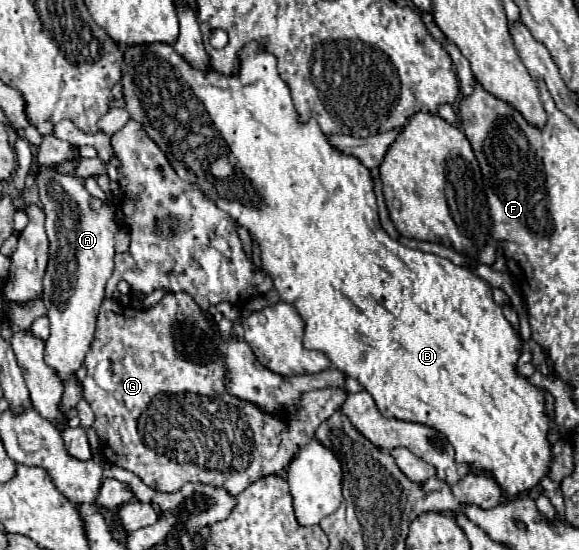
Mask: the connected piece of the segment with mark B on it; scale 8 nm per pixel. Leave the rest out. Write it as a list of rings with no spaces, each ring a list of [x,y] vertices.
[[[250,42],[242,50],[242,62],[240,62],[238,76],[222,76],[214,70],[208,70],[206,74],[200,70],[194,70],[168,44],[132,46],[132,48],[124,50],[120,84],[124,86],[126,110],[130,112],[130,116],[134,120],[144,122],[148,136],[164,150],[172,168],[176,170],[176,174],[190,184],[198,184],[200,190],[208,198],[212,198],[212,202],[218,208],[228,212],[234,222],[248,228],[248,232],[258,240],[260,252],[262,252],[264,272],[268,272],[272,276],[274,288],[278,290],[280,298],[288,304],[294,304],[294,308],[300,312],[300,316],[306,322],[304,348],[324,352],[340,372],[356,378],[366,388],[366,392],[374,398],[382,416],[418,422],[418,424],[426,424],[430,428],[436,428],[454,446],[456,462],[472,464],[476,470],[488,472],[496,480],[496,484],[500,484],[500,488],[504,490],[504,494],[508,498],[516,498],[520,494],[530,492],[532,488],[536,488],[542,482],[542,478],[546,478],[550,474],[550,466],[554,462],[554,456],[552,456],[552,442],[548,440],[550,418],[546,414],[546,396],[544,396],[544,390],[530,384],[530,380],[526,376],[520,376],[516,370],[520,354],[528,352],[530,344],[526,340],[522,342],[520,334],[504,318],[502,306],[494,302],[492,288],[486,280],[476,276],[470,268],[454,266],[448,258],[408,248],[408,246],[400,244],[398,240],[392,240],[384,232],[384,228],[380,226],[380,220],[378,220],[370,170],[364,168],[356,158],[340,154],[338,150],[334,150],[328,144],[326,134],[322,134],[322,130],[318,128],[316,120],[310,120],[306,124],[298,122],[298,114],[292,106],[290,90],[288,90],[286,82],[278,76],[276,58],[272,54],[260,50],[254,42]]]

